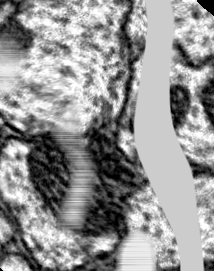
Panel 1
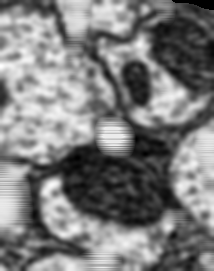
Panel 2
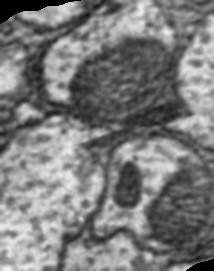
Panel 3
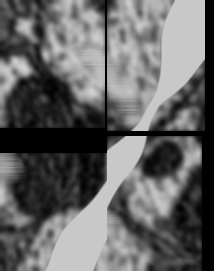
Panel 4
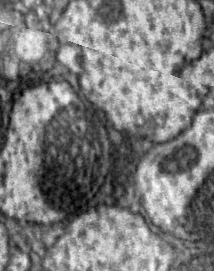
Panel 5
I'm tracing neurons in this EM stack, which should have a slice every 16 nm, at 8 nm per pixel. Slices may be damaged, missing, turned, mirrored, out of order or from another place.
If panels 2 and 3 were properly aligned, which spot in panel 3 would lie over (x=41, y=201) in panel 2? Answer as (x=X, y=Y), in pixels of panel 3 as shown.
(x=46, y=79)

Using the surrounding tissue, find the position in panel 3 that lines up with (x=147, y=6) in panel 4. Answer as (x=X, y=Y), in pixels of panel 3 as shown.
(x=10, y=243)

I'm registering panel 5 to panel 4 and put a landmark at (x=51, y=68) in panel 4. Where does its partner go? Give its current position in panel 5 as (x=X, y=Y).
(x=91, y=96)

